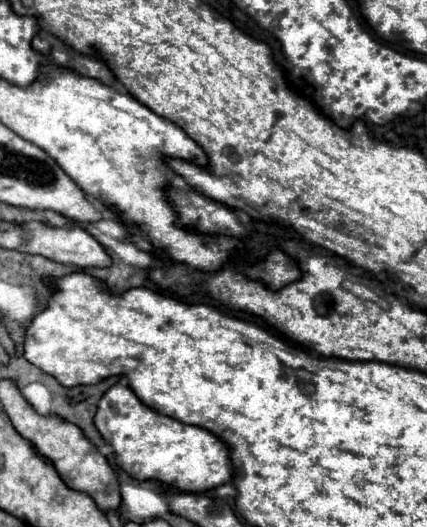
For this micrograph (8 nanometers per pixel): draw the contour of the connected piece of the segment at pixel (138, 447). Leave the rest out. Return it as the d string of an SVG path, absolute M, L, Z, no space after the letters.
M114 385L104 393L94 425L112 445L116 465L136 481L154 479L182 493L204 493L232 479L228 447L218 437L144 407L126 385Z

